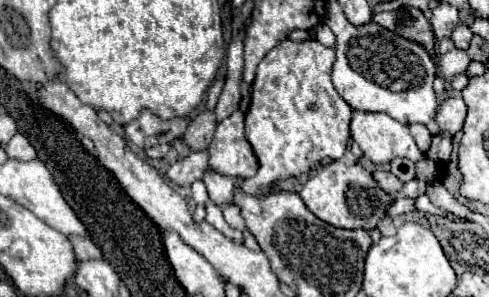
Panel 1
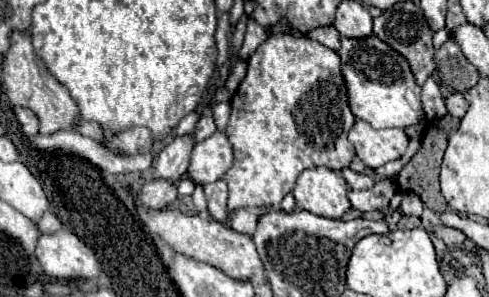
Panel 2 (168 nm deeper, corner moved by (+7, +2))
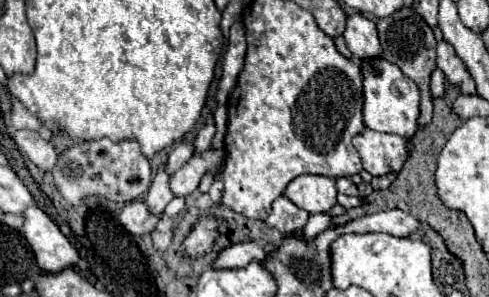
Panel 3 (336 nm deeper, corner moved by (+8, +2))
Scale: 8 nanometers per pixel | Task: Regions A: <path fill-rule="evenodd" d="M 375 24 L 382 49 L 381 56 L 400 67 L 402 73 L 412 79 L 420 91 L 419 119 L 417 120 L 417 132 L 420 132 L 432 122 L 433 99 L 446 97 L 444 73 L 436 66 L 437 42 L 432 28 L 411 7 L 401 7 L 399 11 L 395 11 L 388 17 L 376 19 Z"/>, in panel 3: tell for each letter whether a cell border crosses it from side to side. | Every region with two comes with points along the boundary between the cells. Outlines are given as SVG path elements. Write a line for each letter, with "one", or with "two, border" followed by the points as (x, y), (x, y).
A: two, border (436, 69), (431, 73), (429, 83), (429, 91), (433, 98)

